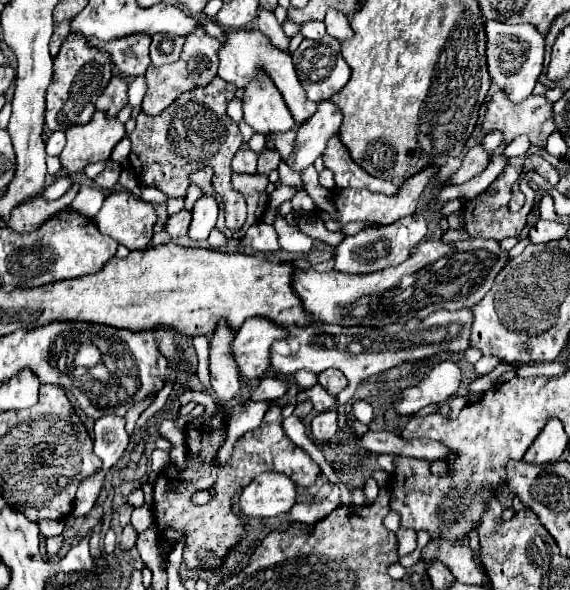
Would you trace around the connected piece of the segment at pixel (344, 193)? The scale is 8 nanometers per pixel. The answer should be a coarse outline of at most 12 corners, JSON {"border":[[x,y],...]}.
{"border":[[426,166],[388,196],[336,190],[342,224],[374,220],[394,224],[414,214],[418,198],[440,172]]}

